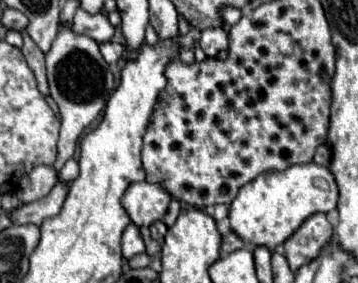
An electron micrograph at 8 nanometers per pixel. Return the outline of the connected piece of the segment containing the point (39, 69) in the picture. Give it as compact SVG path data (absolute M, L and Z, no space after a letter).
M25 30L21 32L21 36L23 36L23 42L25 42L23 48L21 48L23 56L25 56L29 68L35 72L35 78L37 78L41 94L47 96L49 94L49 86L47 86L47 76L45 76L45 54L37 48L37 44L29 38L29 34Z

